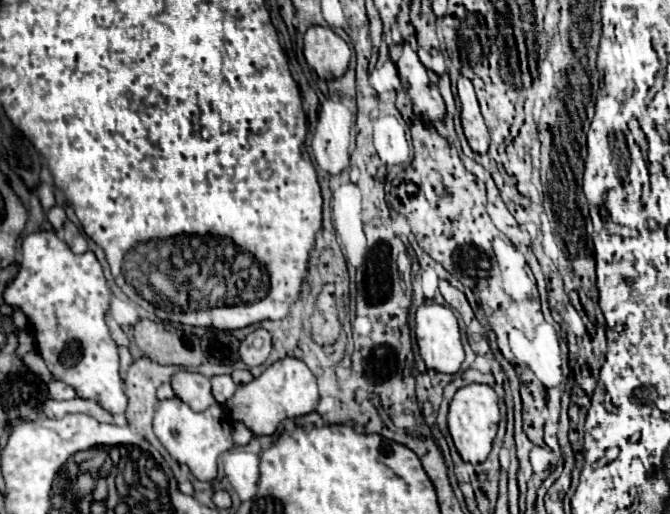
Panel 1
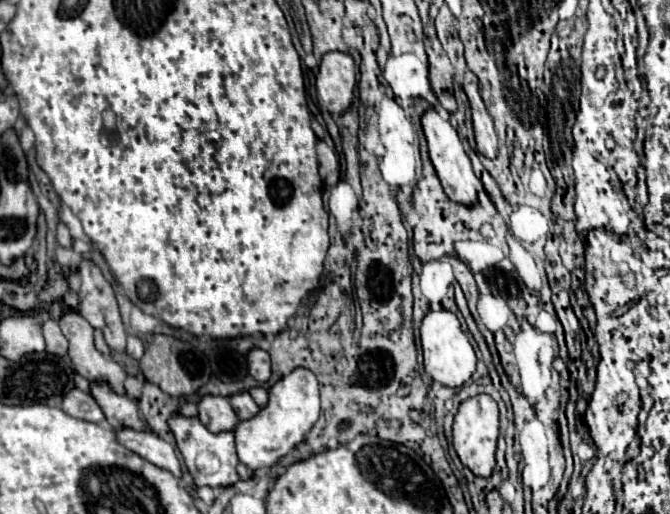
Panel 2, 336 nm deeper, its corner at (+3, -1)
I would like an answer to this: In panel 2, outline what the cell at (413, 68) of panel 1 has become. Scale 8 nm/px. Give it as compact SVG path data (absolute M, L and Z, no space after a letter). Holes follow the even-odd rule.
M427 109L421 117L421 125L423 125L423 133L425 133L425 139L427 139L427 145L429 145L429 157L435 165L435 171L441 179L441 185L445 189L445 193L457 201L457 203L465 203L465 205L471 205L477 201L477 193L481 191L481 181L475 177L473 169L471 169L471 161L461 145L461 139L457 135L457 129L451 125L451 121L443 119L437 111L433 109Z

